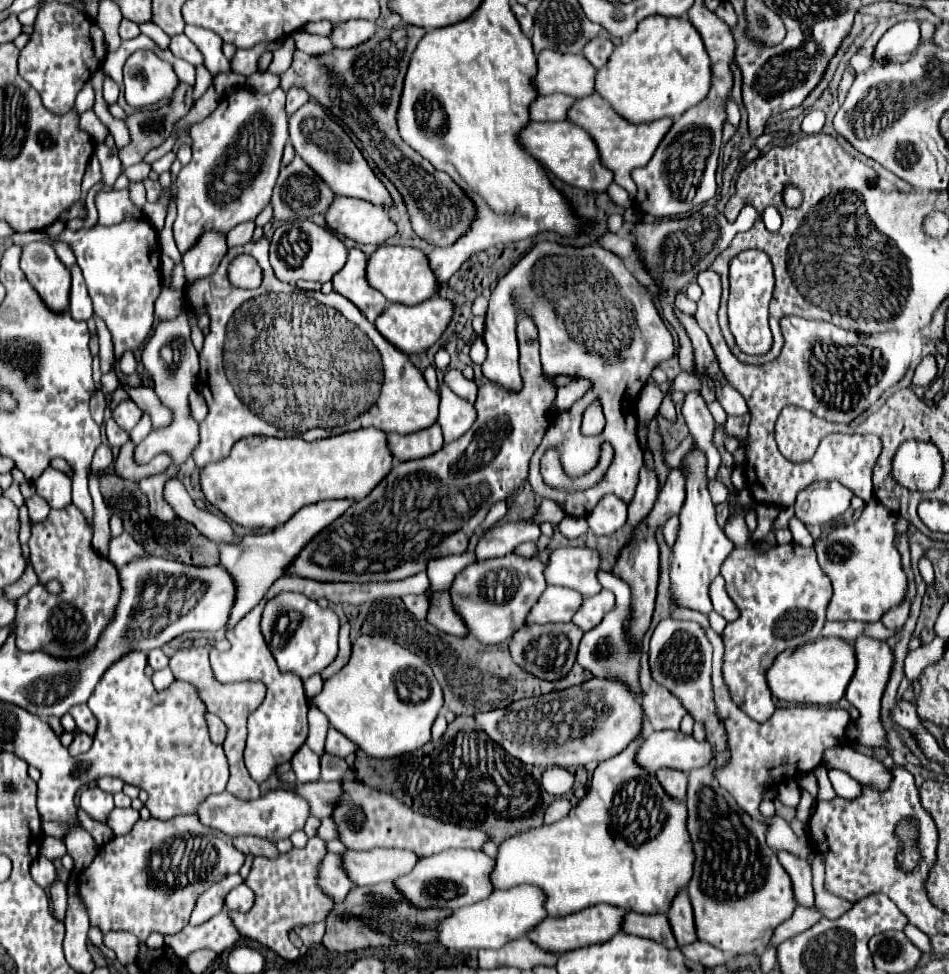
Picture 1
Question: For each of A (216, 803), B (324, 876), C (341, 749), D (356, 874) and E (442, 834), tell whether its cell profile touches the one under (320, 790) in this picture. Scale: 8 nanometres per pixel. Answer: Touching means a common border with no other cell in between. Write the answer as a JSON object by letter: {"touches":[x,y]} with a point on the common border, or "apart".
{"A":{"touches":[302,798]},"B":"apart","C":"apart","D":"apart","E":{"touches":[337,801]}}

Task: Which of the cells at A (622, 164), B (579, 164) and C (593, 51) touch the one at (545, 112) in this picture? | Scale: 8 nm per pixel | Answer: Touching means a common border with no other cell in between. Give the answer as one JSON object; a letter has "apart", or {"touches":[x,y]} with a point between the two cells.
{"A":{"touches":[568,108]},"B":{"touches":[547,120]},"C":"apart"}

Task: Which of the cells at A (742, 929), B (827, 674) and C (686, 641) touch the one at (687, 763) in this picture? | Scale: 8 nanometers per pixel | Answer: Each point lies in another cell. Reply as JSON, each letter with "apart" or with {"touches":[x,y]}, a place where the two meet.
{"A":{"touches":[699,767]},"B":"apart","C":{"touches":[711,750]}}

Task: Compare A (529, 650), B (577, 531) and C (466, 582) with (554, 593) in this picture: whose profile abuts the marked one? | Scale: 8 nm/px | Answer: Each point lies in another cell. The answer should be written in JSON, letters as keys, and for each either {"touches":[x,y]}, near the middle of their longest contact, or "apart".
{"A":{"touches":[547,623]},"B":"apart","C":{"touches":[535,603]}}

